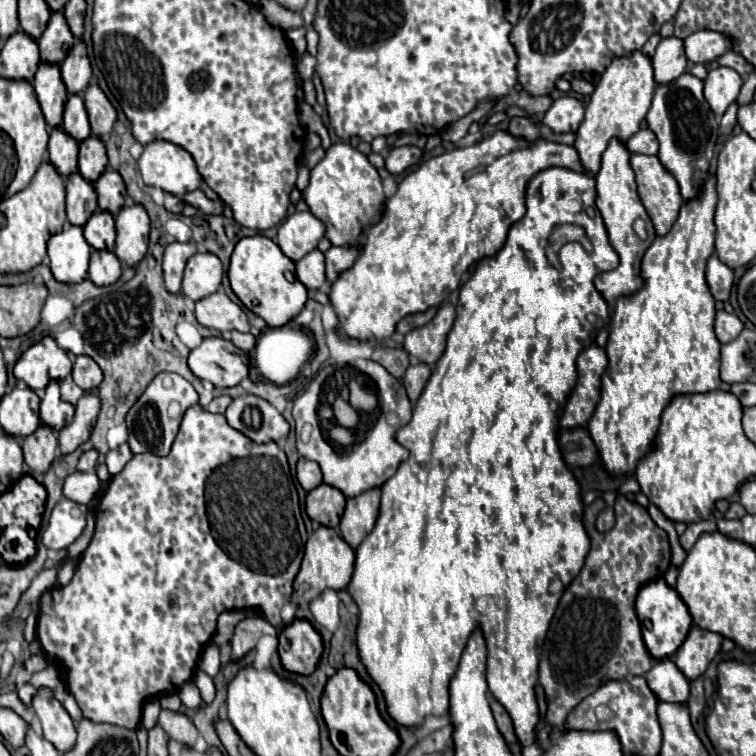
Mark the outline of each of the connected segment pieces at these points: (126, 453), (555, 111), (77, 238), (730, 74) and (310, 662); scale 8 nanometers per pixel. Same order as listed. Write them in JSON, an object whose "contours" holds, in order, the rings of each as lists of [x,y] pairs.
{"contours":[[[[121,444],[119,448],[115,448],[115,450],[109,450],[107,452],[107,456],[105,456],[105,464],[107,464],[107,470],[109,470],[109,474],[111,476],[117,476],[123,468],[125,468],[125,464],[131,460],[131,450],[127,448],[127,444]]],[[[561,96],[553,100],[551,108],[543,116],[543,124],[549,126],[553,132],[577,132],[583,122],[585,108],[573,96]]],[[[65,224],[61,232],[49,238],[47,254],[51,258],[51,272],[59,282],[75,284],[87,278],[91,246],[83,236],[81,226]]],[[[719,66],[709,70],[709,76],[705,78],[705,98],[715,114],[723,114],[727,106],[737,100],[741,90],[741,76],[727,66]]],[[[293,620],[281,630],[279,654],[289,672],[311,674],[323,654],[321,634],[307,620]]]]}

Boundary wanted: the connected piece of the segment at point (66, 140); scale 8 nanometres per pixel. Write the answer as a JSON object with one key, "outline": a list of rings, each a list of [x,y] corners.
{"outline":[[[55,126],[49,136],[49,162],[57,168],[61,176],[69,176],[77,170],[75,156],[79,150],[79,142],[69,136],[63,126]]]}

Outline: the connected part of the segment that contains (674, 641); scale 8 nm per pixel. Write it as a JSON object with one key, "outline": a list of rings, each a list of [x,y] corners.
{"outline":[[[665,578],[651,580],[639,590],[637,616],[641,622],[641,632],[643,632],[643,640],[647,644],[647,650],[657,660],[671,658],[677,652],[679,644],[683,644],[683,640],[687,638],[687,632],[689,632],[691,622],[693,622],[687,604],[681,600],[677,590],[665,582]]]}

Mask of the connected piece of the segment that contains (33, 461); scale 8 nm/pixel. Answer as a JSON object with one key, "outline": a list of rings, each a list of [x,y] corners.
{"outline":[[[41,424],[33,434],[21,440],[21,446],[29,472],[35,478],[41,478],[57,456],[57,432],[51,426]]]}

